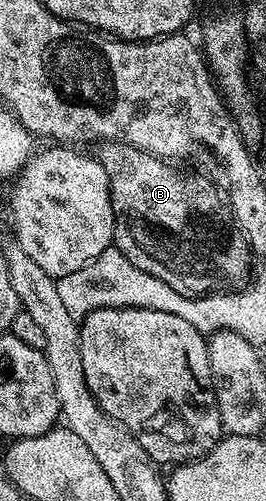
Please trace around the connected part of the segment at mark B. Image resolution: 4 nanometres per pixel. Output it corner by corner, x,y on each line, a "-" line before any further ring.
105,142
100,148
99,159
103,170
107,170
117,219
113,244
128,260
135,262
139,270
155,274
159,282
167,282
171,290
179,290
184,296
211,296
215,292
237,290
248,281
245,279
249,276
249,243
235,230
223,207
222,193
210,181
209,185
201,176
184,176
173,169
176,167
172,163
130,144

